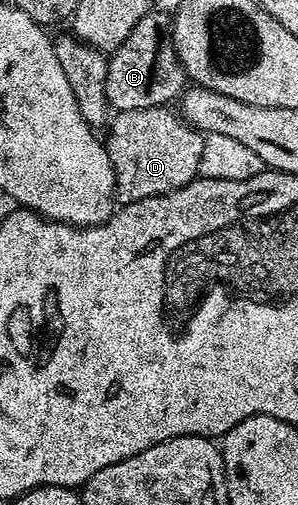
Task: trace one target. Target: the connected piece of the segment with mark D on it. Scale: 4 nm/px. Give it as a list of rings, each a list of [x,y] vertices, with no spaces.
[[[147,107],[146,109],[123,109],[110,120],[103,144],[113,168],[113,195],[118,206],[139,203],[143,199],[162,197],[183,188],[199,176],[199,159],[203,159],[204,136],[192,129],[169,107]]]

